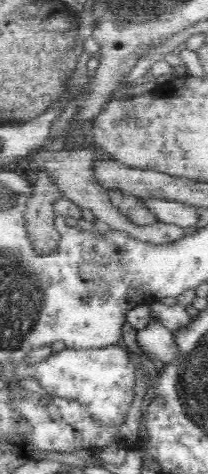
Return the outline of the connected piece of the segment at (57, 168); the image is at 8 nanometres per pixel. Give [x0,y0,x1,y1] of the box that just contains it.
[21,146,185,244]

